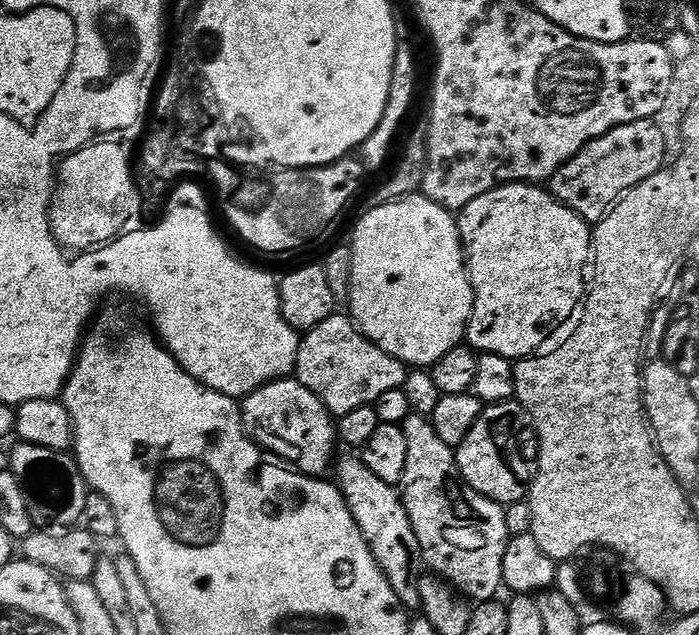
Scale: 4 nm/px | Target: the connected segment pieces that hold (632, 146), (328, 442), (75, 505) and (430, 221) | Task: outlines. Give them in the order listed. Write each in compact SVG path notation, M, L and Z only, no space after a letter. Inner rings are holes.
M635 120L611 128L604 136L591 140L574 158L570 158L552 175L550 191L559 204L565 204L578 218L595 226L608 217L608 211L634 186L646 182L665 167L666 138L654 120Z
M292 376L272 380L243 397L240 405L244 430L259 447L274 452L281 461L286 460L284 462L294 466L295 471L306 476L320 478L327 473L324 472L327 468L329 471L333 467L338 449L337 421L300 380Z
M24 441L16 444L8 466L23 486L33 525L38 528L53 526L62 530L77 527L83 521L90 489L80 473L75 457L68 452L47 450L46 447Z
M413 194L403 196L400 200L391 200L388 204L377 203L376 208L372 208L356 224L356 229L352 232L350 247L352 249L352 285L350 294L346 301L347 307L352 307L350 311L351 319L356 321L357 328L364 333L368 339L373 340L386 354L398 358L406 366L415 366L424 370L436 364L442 354L446 354L452 348L457 347L465 339L468 331L468 319L472 317L472 303L474 294L472 293L472 279L468 277L468 265L464 258L464 245L460 243L460 226L457 217L448 212L442 206L430 202L423 194Z

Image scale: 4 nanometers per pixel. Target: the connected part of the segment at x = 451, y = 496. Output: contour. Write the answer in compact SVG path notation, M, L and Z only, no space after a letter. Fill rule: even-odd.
M407 416L403 426L410 454L406 457L402 495L425 565L469 601L495 601L504 588L502 558L506 558L510 539L504 508L478 494L462 478L454 449L438 438L429 417Z

